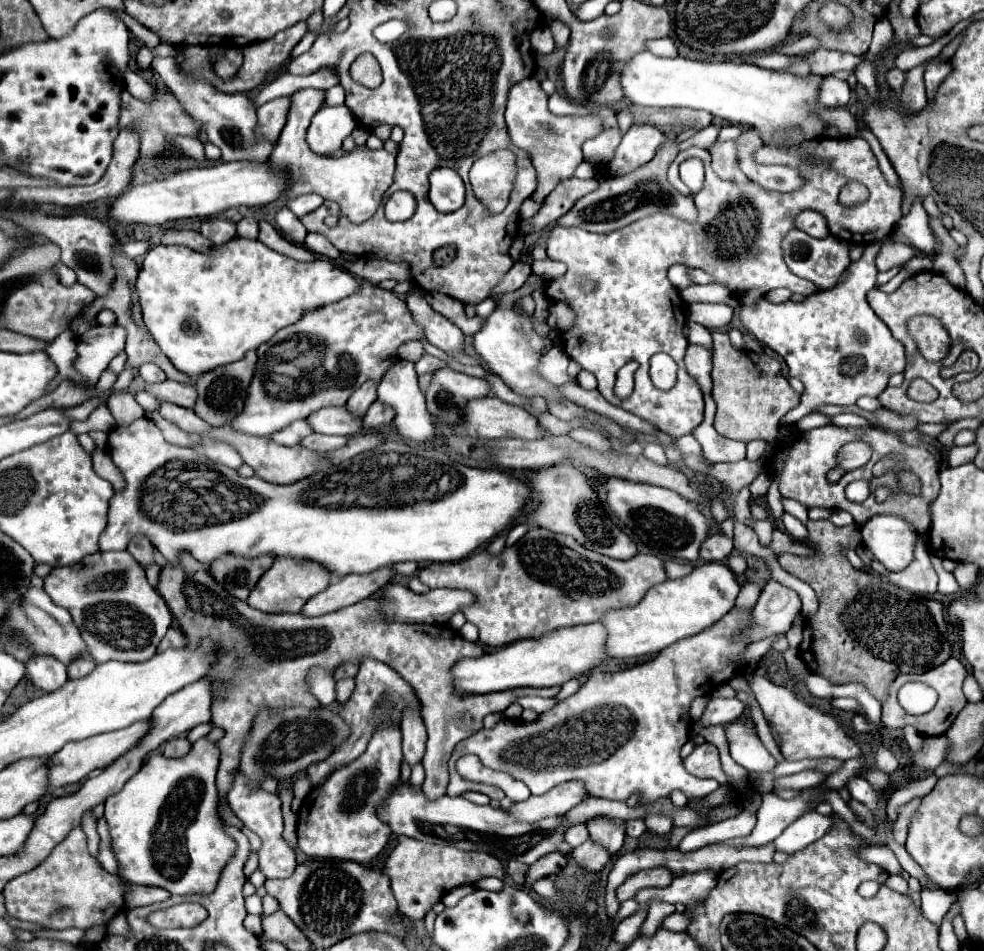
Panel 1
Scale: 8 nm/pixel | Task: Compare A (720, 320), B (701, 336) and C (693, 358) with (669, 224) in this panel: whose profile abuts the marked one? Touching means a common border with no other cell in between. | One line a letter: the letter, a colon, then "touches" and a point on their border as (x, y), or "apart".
A: touches (686, 313)
B: touches (684, 334)
C: touches (690, 373)

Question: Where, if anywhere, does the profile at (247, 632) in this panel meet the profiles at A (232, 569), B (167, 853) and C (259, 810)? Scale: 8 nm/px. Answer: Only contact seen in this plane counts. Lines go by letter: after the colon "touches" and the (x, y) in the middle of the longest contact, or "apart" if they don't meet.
A: touches (222, 587)
B: touches (217, 768)
C: touches (232, 783)

